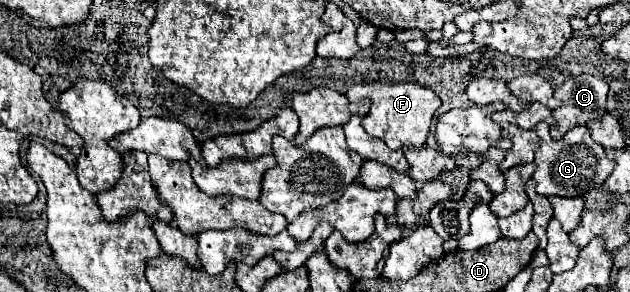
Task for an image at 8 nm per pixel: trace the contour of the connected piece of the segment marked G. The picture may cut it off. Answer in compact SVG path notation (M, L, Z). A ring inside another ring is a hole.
M537 123L535 127L537 135L541 137L541 147L535 153L537 171L533 173L533 179L537 181L537 193L551 197L583 197L587 191L597 189L605 183L605 179L613 171L613 159L607 157L605 149L595 143L589 135L587 125L575 125L571 127L559 141L549 137L549 125Z

